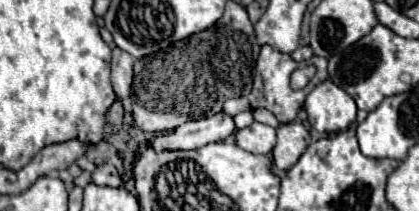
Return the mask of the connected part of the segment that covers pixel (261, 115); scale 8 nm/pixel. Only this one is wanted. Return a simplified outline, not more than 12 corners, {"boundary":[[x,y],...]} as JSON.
{"boundary":[[254,110],[254,120],[278,128],[280,122],[268,110]]}

